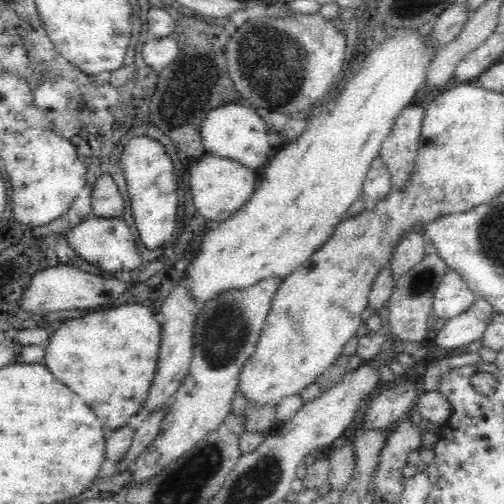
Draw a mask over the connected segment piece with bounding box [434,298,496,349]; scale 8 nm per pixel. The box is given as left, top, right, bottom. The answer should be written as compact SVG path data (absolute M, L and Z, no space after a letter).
M475 299L468 310L445 320L443 328L437 331L435 348L458 348L480 340L495 315L493 306L487 300Z

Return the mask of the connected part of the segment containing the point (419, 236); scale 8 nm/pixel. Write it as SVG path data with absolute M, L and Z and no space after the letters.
M413 229L398 240L398 244L392 250L389 263L389 269L395 278L406 274L425 257L424 246L426 242L423 233L418 229Z

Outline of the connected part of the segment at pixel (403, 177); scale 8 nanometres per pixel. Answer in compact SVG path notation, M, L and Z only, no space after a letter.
M411 103L402 110L401 116L395 121L390 135L383 141L379 156L386 163L391 172L392 189L401 189L407 185L407 180L414 170L414 163L418 154L419 140L421 139L421 127L427 110L427 103Z

